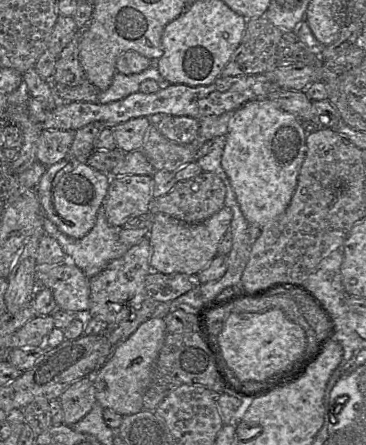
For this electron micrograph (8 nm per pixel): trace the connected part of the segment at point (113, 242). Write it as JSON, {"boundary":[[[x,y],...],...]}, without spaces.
{"boundary":[[[103,202],[97,212],[94,227],[80,239],[71,238],[60,232],[59,229],[43,214],[43,211],[41,219],[45,233],[59,243],[69,262],[80,268],[88,278],[92,278],[100,273],[111,261],[122,257],[129,249],[126,245],[120,242],[119,236],[121,228],[111,226],[108,223]]]}

